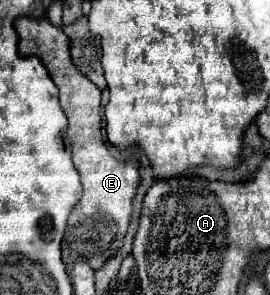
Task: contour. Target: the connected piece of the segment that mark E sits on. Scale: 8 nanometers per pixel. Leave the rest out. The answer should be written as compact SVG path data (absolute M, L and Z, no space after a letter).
M20 19L16 27L20 55L36 55L48 69L52 81L60 89L60 105L68 117L68 137L72 141L72 161L82 177L84 195L74 207L64 235L62 257L66 265L74 261L86 261L94 271L102 269L106 259L114 257L128 233L132 217L132 201L140 183L136 157L120 161L112 155L102 139L102 117L100 117L100 89L84 77L70 61L70 41L56 29L48 19Z

